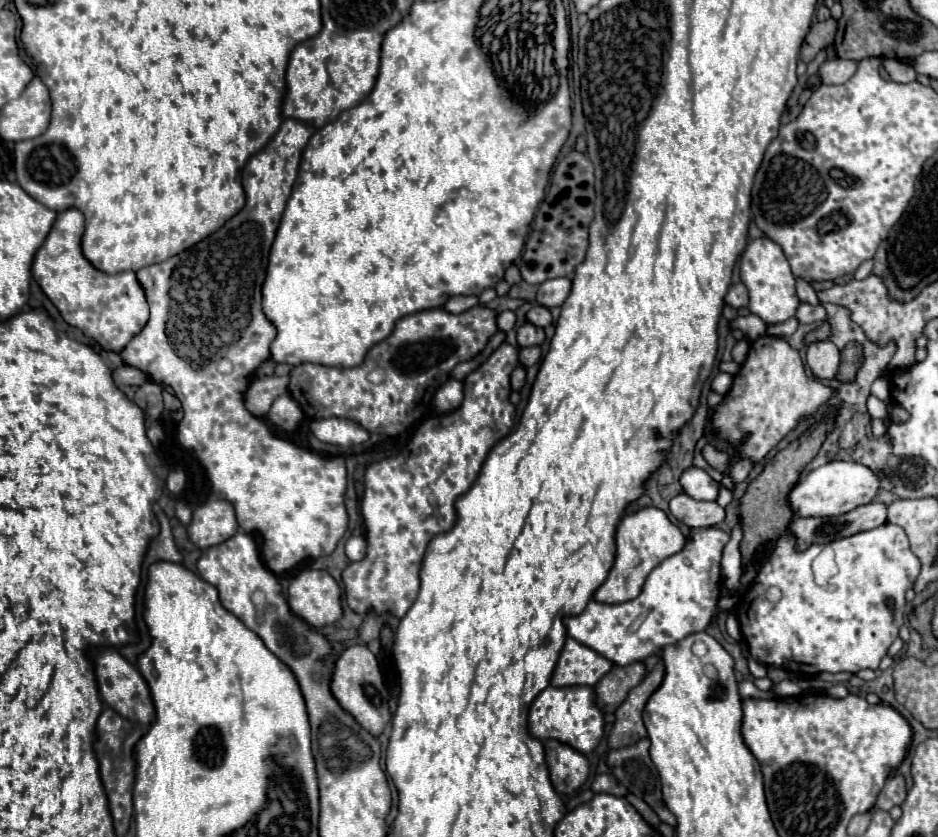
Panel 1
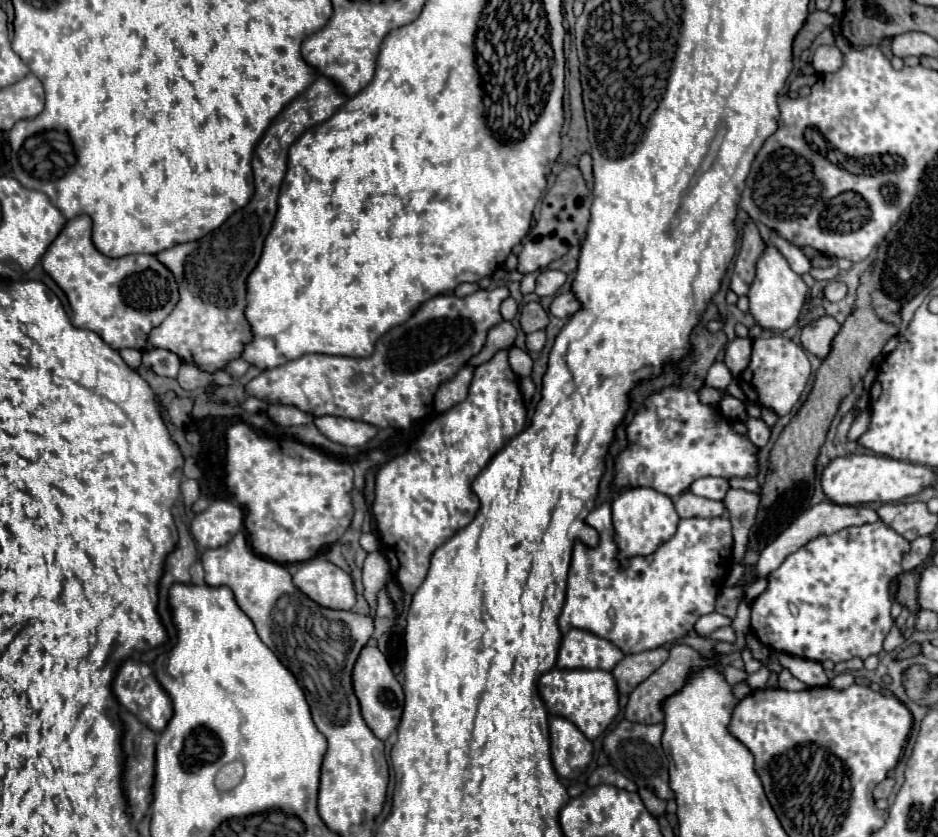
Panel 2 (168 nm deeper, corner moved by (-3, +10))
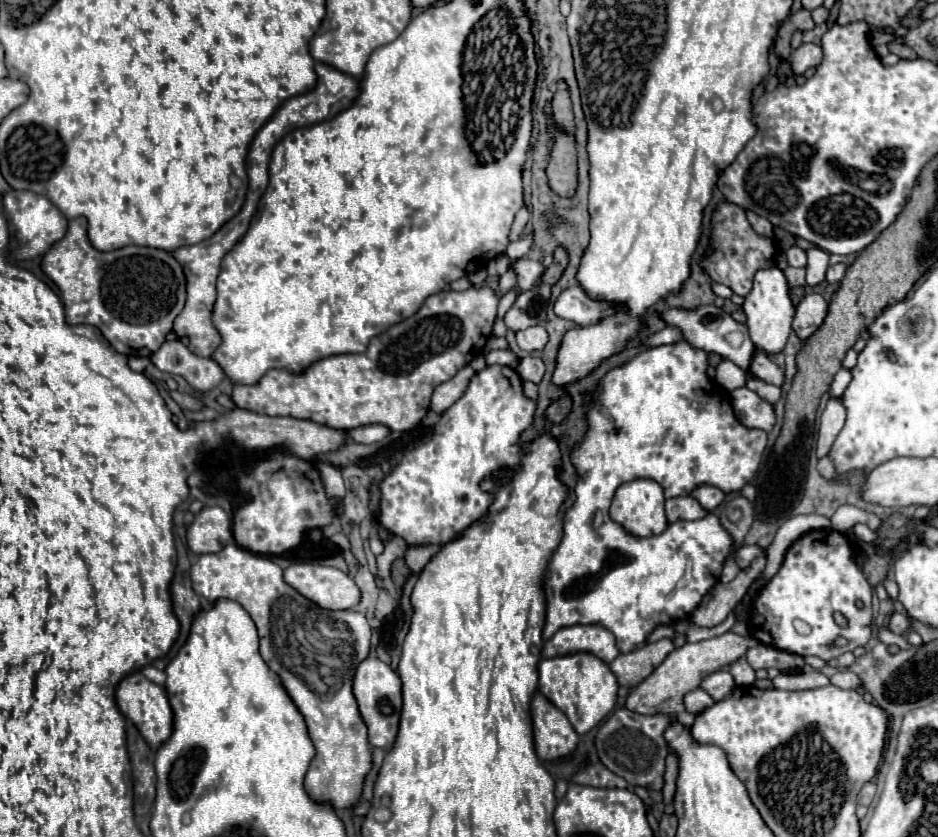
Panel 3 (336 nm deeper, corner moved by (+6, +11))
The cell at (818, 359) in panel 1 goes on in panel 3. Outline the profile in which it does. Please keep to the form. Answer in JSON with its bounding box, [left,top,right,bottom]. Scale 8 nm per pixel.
[792,294,828,342]

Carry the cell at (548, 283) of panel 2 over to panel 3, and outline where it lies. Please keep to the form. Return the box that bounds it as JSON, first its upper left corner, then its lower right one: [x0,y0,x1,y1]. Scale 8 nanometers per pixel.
[514,258,544,292]

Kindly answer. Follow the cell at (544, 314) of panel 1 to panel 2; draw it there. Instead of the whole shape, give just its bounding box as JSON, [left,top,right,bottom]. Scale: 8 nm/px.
[551,291,581,319]

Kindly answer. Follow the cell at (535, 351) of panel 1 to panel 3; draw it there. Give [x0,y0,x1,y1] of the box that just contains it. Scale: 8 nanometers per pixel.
[516,326,548,352]

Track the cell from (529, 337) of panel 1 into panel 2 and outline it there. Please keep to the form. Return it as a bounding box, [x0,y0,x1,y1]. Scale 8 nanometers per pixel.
[521,301,549,333]

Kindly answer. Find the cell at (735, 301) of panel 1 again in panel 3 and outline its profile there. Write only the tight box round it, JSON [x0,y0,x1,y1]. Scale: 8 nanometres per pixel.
[704,202,774,296]

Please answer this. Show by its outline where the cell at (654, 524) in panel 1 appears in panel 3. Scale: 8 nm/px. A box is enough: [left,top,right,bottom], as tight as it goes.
[610,478,668,536]

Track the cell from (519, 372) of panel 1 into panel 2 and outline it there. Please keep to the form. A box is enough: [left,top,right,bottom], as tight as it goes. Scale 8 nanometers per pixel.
[509,345,533,377]

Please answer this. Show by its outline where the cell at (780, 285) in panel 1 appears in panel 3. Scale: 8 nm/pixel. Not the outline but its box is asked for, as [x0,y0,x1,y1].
[742,266,794,352]

